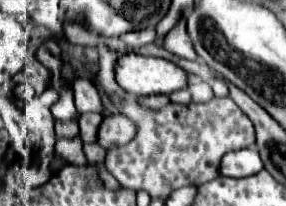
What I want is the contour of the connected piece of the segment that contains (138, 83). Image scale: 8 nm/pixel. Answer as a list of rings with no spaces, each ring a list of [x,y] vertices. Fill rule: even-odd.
[[[121,56],[115,62],[115,80],[125,92],[135,96],[169,94],[187,86],[187,72],[165,58]]]

